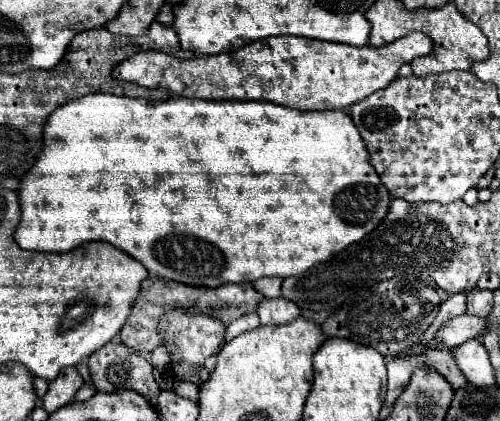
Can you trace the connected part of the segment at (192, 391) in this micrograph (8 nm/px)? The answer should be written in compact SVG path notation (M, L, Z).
M177 381L175 387L173 387L173 393L181 395L181 397L189 397L189 399L195 399L197 401L197 395L199 395L199 387L193 385L193 383L187 383L187 381Z

